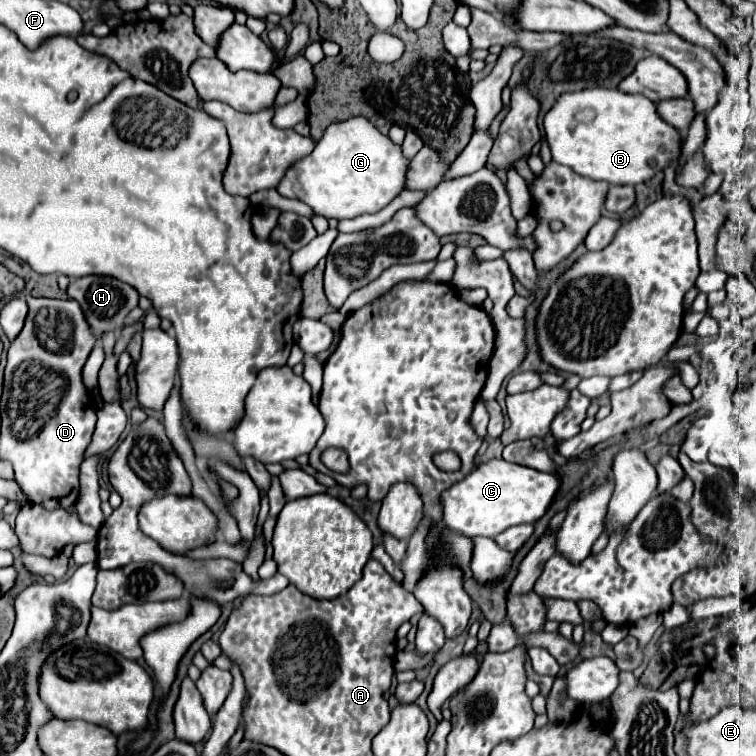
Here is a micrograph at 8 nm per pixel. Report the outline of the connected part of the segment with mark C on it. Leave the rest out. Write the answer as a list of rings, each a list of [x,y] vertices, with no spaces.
[[[491,459],[477,465],[463,481],[443,493],[443,523],[465,537],[495,537],[513,525],[535,523],[541,519],[557,491],[559,479],[551,473],[509,463],[505,459]]]

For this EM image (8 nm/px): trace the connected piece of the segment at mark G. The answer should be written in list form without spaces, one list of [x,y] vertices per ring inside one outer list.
[[[355,117],[327,127],[321,141],[315,145],[313,153],[307,159],[303,159],[303,163],[295,163],[295,167],[287,171],[277,191],[283,197],[307,203],[315,213],[327,219],[353,219],[357,215],[377,213],[383,207],[387,207],[407,187],[407,171],[409,171],[409,159],[403,155],[401,145],[393,143],[387,135],[379,133],[367,119]]]

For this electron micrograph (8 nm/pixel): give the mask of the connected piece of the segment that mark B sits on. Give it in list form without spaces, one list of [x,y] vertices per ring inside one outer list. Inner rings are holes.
[[[605,87],[561,95],[545,115],[545,135],[557,163],[611,185],[651,181],[679,157],[683,143],[681,133],[657,113],[651,99]]]

